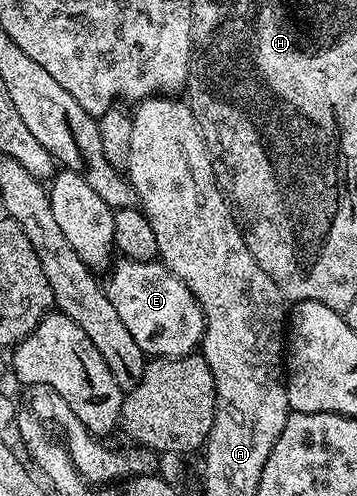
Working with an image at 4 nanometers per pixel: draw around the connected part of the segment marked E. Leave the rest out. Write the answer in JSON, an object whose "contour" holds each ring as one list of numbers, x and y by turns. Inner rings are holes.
{"contour":[[124,258,116,267,111,267,112,275,106,278,106,289,110,304,118,311,122,324,126,324,130,336,142,348,146,356,157,358,181,358,193,353,204,341,204,309,199,300,192,295,190,288,178,276,174,276,164,267,163,261,139,262,133,258]]}

